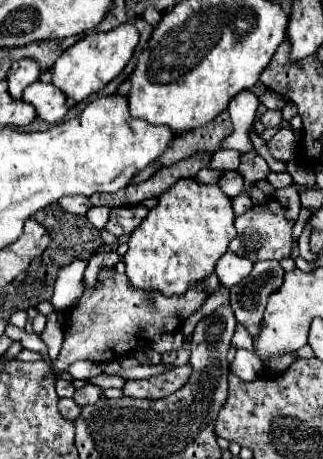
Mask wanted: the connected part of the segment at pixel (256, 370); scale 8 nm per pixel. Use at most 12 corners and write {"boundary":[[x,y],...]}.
{"boundary":[[237,351],[231,371],[243,381],[261,375],[265,365],[249,351]]}

